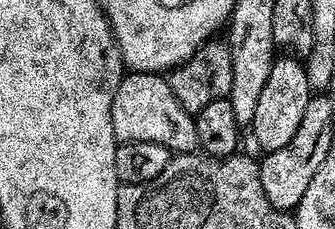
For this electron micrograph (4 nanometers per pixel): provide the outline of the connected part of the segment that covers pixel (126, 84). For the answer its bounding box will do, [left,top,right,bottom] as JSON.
[112,71,198,154]

